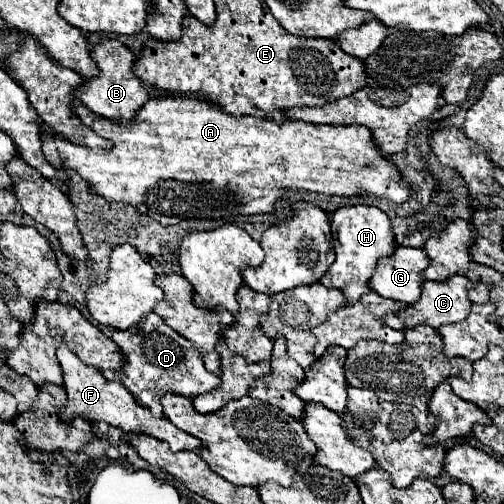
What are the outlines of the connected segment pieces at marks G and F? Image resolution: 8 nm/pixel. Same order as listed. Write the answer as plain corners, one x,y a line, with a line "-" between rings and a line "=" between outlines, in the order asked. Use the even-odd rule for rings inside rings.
399,246
393,256
383,258
373,274
369,286
385,298
415,304
421,298
423,276
421,272
429,266
429,256
425,250
=
61,346
57,350
57,358
59,358
59,364
61,364
61,370
63,370
63,380
65,380
65,390
67,390
67,396
69,396
69,402
67,406
61,410
61,418
75,418
75,416
81,416
85,418
87,422
109,422
111,426
115,428
121,428
123,432
131,432
131,434
147,434
147,436
153,436
157,440
163,440
171,446
173,452
181,452
181,450
201,450
203,444
201,440
197,442
197,438
193,438
191,434
185,434
183,430
179,430
177,426
173,426
169,420
165,418
153,418
149,414
149,410
145,410
143,406
139,406
133,398
133,394
129,394
121,382
109,382
103,378
103,374
93,368
93,366
87,366
83,364
73,352
67,350
67,346

